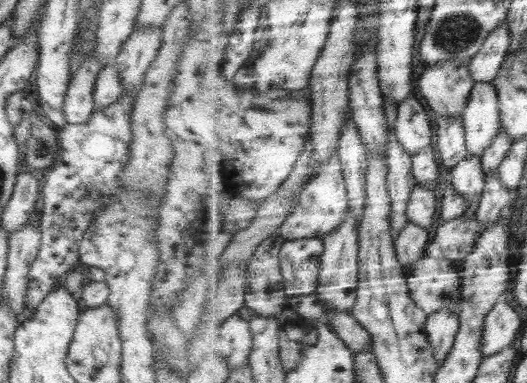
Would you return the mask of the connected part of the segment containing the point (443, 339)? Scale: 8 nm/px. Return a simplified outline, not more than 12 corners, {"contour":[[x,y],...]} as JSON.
{"contour":[[449,310],[429,317],[438,361],[444,365],[461,331],[461,319]]}

